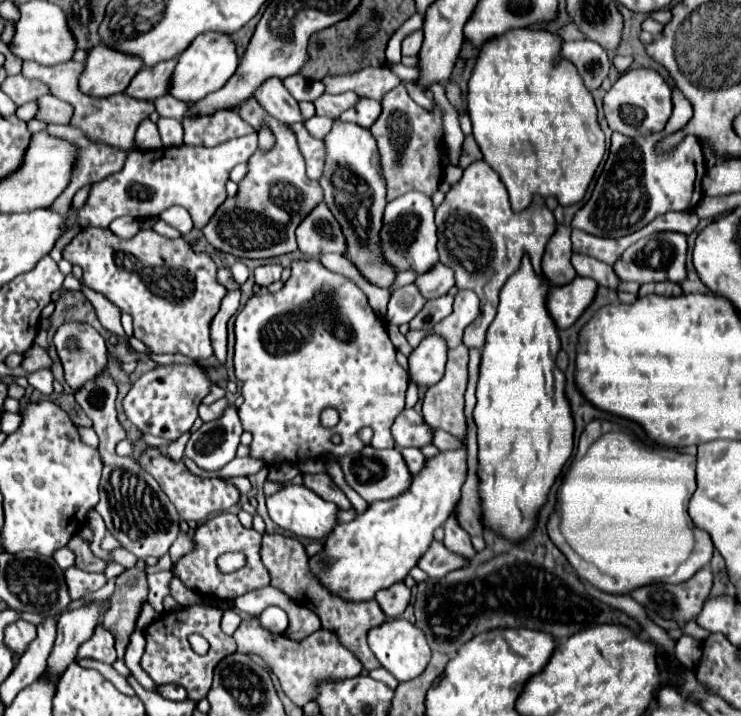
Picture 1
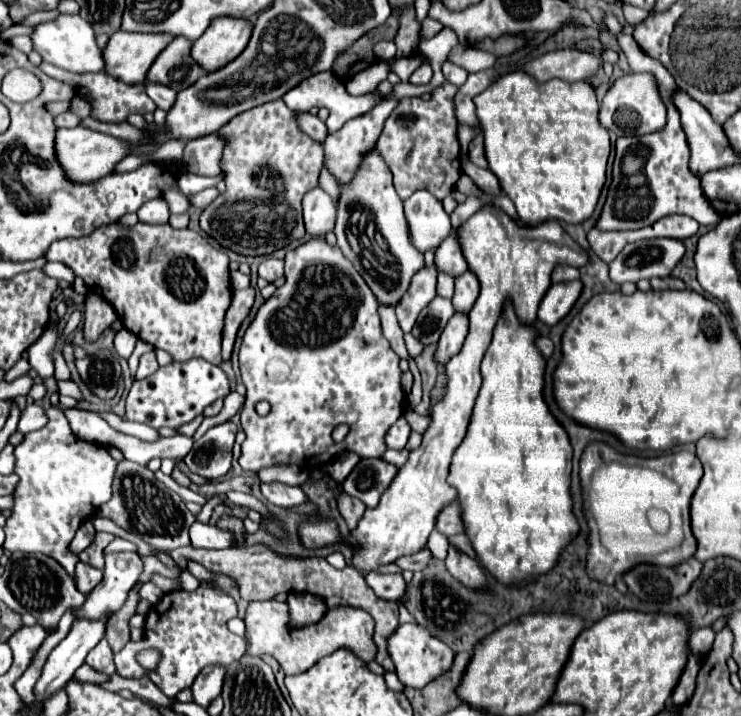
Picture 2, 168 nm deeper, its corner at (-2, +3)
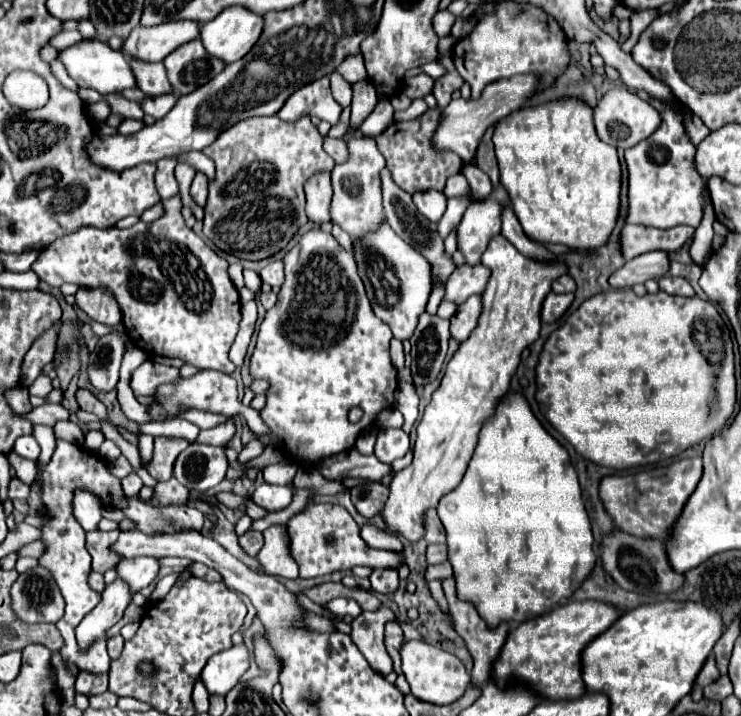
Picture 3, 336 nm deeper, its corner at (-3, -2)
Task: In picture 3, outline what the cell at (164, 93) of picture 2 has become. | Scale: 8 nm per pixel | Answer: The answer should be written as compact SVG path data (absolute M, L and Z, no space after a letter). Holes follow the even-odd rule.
M133 59L129 63L137 79L137 87L147 97L159 97L171 91L163 63L143 63L143 61L133 61Z

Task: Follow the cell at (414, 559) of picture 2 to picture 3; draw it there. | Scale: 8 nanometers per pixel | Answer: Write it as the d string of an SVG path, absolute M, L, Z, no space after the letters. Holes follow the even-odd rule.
M309 501L305 511L297 513L287 521L287 531L291 539L291 555L299 563L301 577L319 577L333 571L353 569L357 565L365 565L373 569L387 569L387 567L399 569L405 563L403 553L367 547L363 539L359 539L357 523L349 515L349 511L341 505Z

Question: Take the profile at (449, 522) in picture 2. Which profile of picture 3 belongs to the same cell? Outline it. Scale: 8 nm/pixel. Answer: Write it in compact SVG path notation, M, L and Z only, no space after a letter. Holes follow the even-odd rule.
M435 509L427 511L425 525L427 525L427 533L425 533L427 543L443 543L447 539L447 533L443 531L443 525L439 523L439 515Z

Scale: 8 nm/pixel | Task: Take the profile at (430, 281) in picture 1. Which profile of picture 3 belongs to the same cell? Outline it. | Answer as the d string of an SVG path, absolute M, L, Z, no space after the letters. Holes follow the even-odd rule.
M503 187L495 189L483 203L467 207L457 227L457 251L463 253L465 263L479 263L487 243L501 231L501 209L509 205L509 197Z

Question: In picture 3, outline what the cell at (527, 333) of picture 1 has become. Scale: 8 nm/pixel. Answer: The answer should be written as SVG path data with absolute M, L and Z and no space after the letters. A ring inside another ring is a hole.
M507 391L495 413L483 421L467 473L451 493L443 495L437 513L447 531L457 595L471 601L489 627L511 619L521 623L529 615L543 615L567 601L595 563L593 533L569 453L545 431L523 393Z

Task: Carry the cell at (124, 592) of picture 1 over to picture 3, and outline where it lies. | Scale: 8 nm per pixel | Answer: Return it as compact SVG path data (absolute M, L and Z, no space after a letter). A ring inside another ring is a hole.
M121 635L107 639L107 651L109 651L111 659L117 659L121 655L121 649L123 649L123 637Z

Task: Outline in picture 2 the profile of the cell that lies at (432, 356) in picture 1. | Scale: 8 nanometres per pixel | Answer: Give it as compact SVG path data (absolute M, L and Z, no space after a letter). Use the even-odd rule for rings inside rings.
M456 312L448 326L442 332L442 338L438 342L438 352L436 352L436 360L440 364L448 362L448 358L452 358L464 344L464 338L468 334L468 314L464 312Z

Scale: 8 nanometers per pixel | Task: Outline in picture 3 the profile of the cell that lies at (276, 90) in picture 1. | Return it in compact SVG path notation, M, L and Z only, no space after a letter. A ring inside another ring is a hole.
M323 137L323 149L325 153L329 153L335 163L343 163L347 159L347 145L345 139L333 139L333 137Z

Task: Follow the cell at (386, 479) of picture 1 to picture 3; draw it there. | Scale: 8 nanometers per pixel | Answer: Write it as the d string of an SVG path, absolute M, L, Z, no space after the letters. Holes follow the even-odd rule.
M375 481L375 483L355 485L349 489L349 493L351 493L351 501L357 507L357 511L365 519L371 519L371 517L379 515L379 511L383 509L387 495L389 495L389 489L383 483Z

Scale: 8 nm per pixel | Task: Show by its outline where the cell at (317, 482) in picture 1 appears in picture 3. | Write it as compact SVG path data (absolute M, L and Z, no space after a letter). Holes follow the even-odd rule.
M365 523L361 527L361 539L373 547L373 549L391 549L391 551L403 551L403 545L397 537L389 535L387 531L371 525L371 523Z

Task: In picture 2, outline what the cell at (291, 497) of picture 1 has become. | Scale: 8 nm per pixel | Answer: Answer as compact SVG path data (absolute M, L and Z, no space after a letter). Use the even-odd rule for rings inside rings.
M268 482L260 484L260 490L268 502L280 508L294 508L306 502L306 496L300 486L288 486L282 482Z

